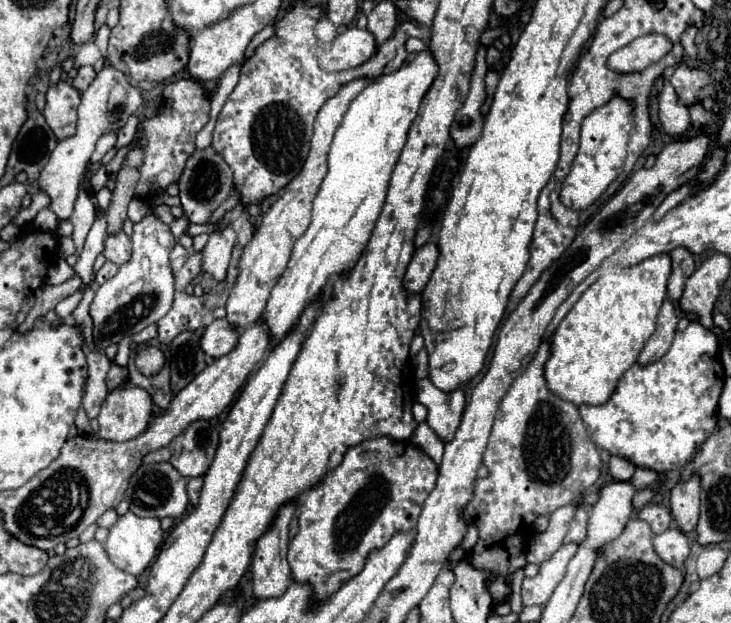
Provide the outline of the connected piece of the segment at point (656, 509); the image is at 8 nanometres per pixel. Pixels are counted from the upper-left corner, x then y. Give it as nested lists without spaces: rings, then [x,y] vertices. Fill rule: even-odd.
[[[646,504],[644,508],[640,508],[638,518],[648,522],[654,534],[662,534],[664,530],[670,528],[670,522],[672,522],[670,512],[664,506],[658,506],[658,504]]]

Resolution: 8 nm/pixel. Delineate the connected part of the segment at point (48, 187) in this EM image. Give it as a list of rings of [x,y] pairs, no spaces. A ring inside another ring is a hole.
[[[104,66],[96,80],[82,92],[82,102],[78,106],[78,126],[76,126],[76,134],[62,140],[56,150],[50,154],[50,160],[48,164],[44,166],[44,170],[40,172],[40,178],[38,178],[38,188],[48,194],[50,198],[50,210],[56,214],[58,222],[62,220],[68,220],[70,214],[72,214],[72,208],[74,208],[74,202],[76,202],[76,194],[78,194],[78,182],[80,182],[80,176],[86,168],[86,162],[90,160],[92,152],[94,152],[94,146],[98,142],[98,138],[104,134],[104,132],[118,132],[124,122],[140,108],[142,104],[142,92],[128,84],[128,78],[124,76],[124,72],[116,70],[114,66]],[[114,90],[122,90],[122,100],[118,102],[118,106],[112,106],[112,92]]]

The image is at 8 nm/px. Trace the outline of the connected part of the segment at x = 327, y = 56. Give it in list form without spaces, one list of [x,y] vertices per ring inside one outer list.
[[[348,26],[348,30],[334,38],[328,50],[320,56],[320,66],[334,70],[348,70],[368,62],[378,52],[376,38],[368,30]]]

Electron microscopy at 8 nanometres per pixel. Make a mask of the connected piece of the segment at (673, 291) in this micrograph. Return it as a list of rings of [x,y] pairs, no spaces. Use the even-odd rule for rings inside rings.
[[[684,246],[674,248],[670,252],[670,258],[672,258],[672,276],[668,282],[668,296],[676,302],[682,296],[684,282],[696,270],[696,262],[692,258],[692,252],[688,252],[688,248],[684,248]]]

